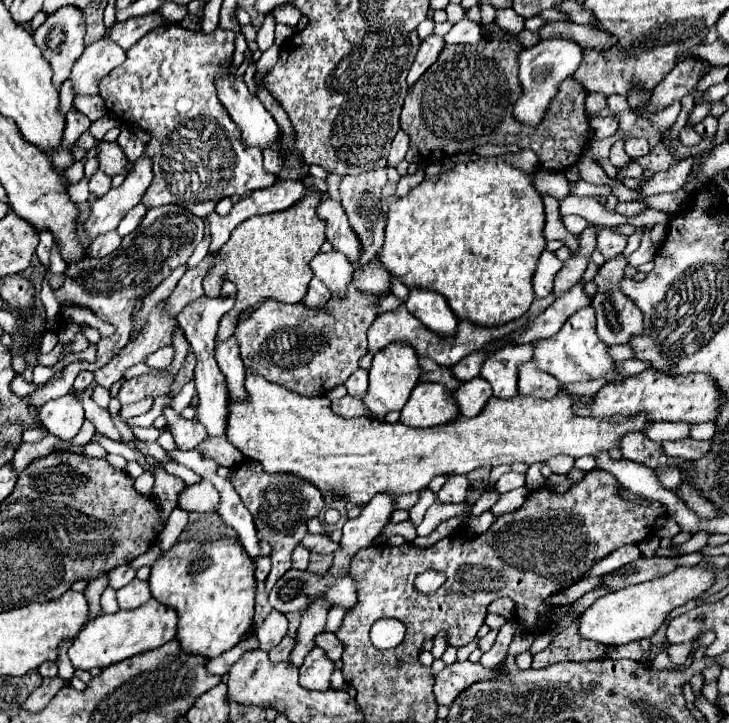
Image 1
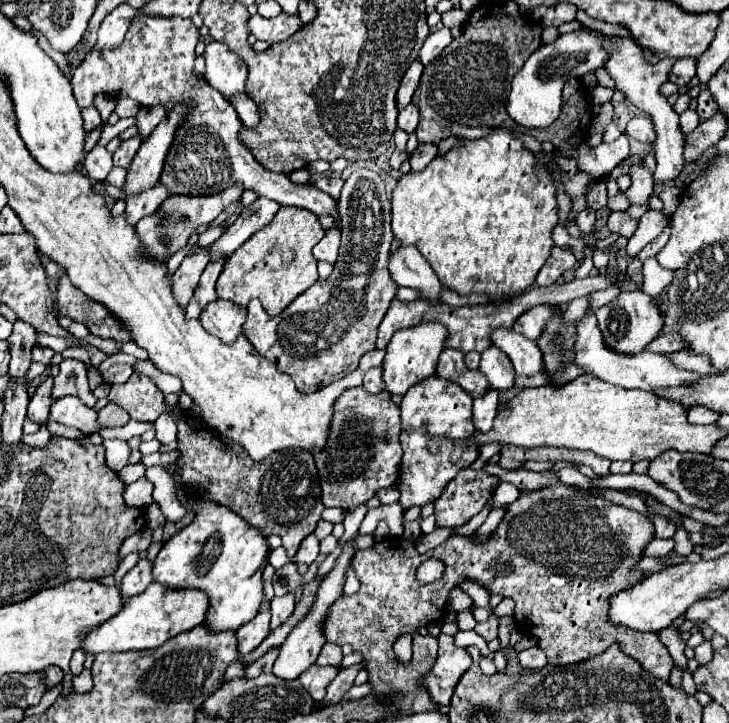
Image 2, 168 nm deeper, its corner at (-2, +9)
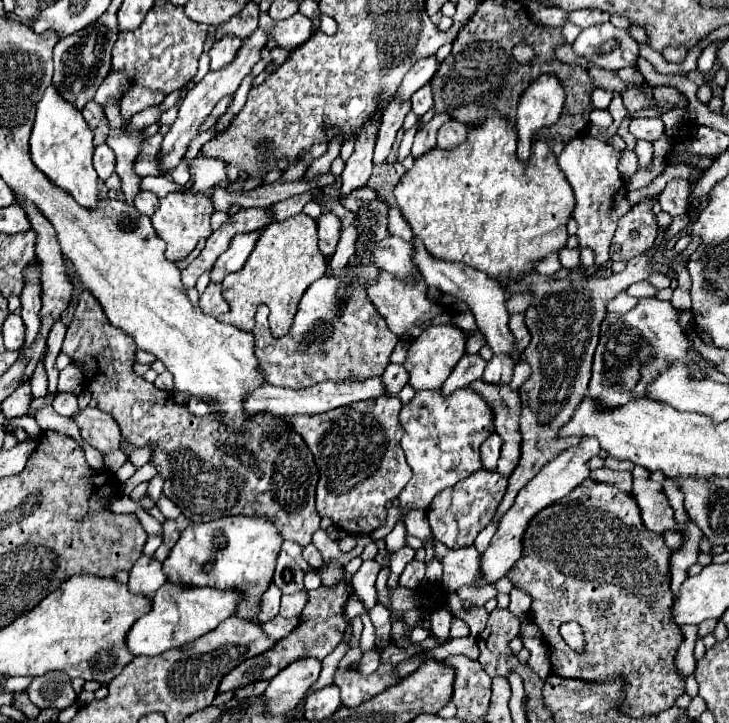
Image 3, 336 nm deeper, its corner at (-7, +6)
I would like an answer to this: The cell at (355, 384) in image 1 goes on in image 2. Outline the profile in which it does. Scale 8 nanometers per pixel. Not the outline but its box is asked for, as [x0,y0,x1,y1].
[364,368,382,394]

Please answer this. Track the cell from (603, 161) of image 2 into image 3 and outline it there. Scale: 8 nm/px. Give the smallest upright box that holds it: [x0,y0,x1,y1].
[559,137,631,267]

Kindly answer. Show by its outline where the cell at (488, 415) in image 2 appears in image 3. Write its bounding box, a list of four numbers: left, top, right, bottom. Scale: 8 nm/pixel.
[481,433,501,471]

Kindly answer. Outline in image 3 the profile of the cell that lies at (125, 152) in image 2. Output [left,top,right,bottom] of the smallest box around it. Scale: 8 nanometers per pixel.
[135,135,163,177]

